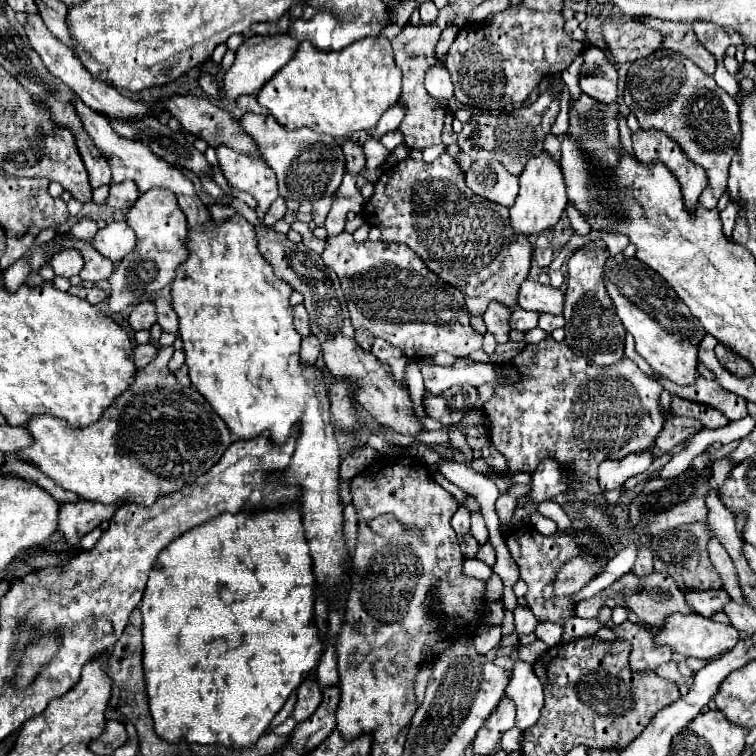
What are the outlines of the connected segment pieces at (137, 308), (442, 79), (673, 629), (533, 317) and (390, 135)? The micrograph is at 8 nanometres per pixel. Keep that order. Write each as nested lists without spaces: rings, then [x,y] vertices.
[[[139,302],[133,306],[129,314],[129,324],[133,330],[151,328],[155,322],[157,322],[157,316],[155,316],[155,308],[151,302]]]
[[[441,60],[427,70],[425,88],[435,100],[449,100],[453,96],[453,84],[451,84],[449,72],[447,72],[447,68],[443,68]]]
[[[673,614],[671,618],[667,618],[667,624],[655,636],[657,646],[669,646],[671,650],[675,650],[683,656],[693,656],[693,658],[701,658],[701,660],[721,656],[721,654],[729,652],[731,648],[735,648],[737,642],[739,642],[739,632],[735,632],[733,626],[719,624],[719,622],[715,622],[711,618],[703,618],[699,614],[693,614],[693,616]]]
[[[515,306],[513,312],[511,312],[511,320],[509,320],[509,324],[511,324],[513,330],[527,332],[527,330],[531,330],[531,328],[537,326],[537,320],[539,320],[539,314],[537,314],[537,312],[527,312],[527,310]]]
[[[397,130],[397,132],[387,132],[387,134],[383,134],[383,136],[381,136],[381,144],[383,144],[385,148],[393,150],[395,146],[403,144],[403,134],[401,134],[399,130]]]

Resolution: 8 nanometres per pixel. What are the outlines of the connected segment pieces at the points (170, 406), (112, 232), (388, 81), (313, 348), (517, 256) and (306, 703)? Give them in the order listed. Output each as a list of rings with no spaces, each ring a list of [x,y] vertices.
[[[159,348],[157,358],[141,368],[135,382],[105,410],[103,418],[87,428],[69,428],[63,420],[53,416],[35,416],[27,428],[33,434],[33,444],[19,452],[23,460],[39,468],[45,476],[65,490],[75,492],[83,500],[101,504],[153,504],[163,494],[179,492],[183,484],[195,482],[219,462],[231,434],[227,424],[215,414],[207,400],[191,386],[183,388],[169,370],[169,358],[175,348]]]
[[[111,222],[97,232],[93,248],[117,264],[127,252],[131,252],[131,248],[135,248],[135,232],[131,232],[125,222]]]
[[[375,36],[357,40],[355,44],[337,52],[321,52],[315,50],[311,42],[307,40],[301,42],[293,60],[289,60],[289,64],[285,64],[269,82],[265,82],[265,86],[257,94],[257,102],[263,108],[267,108],[277,118],[277,122],[289,130],[307,126],[313,132],[329,134],[339,140],[349,138],[357,130],[373,132],[381,114],[391,104],[395,104],[399,96],[401,96],[401,70],[393,60],[391,42],[383,36]]]
[[[309,334],[307,338],[303,338],[301,342],[301,360],[303,364],[313,364],[319,358],[319,340],[315,340],[315,334]]]
[[[441,154],[427,166],[415,166],[415,160],[411,158],[395,164],[379,178],[379,182],[375,182],[375,194],[365,202],[363,218],[367,224],[381,230],[383,242],[399,242],[409,246],[423,258],[431,272],[453,288],[459,288],[465,294],[465,304],[471,314],[483,314],[491,300],[515,306],[517,290],[529,272],[533,248],[525,236],[515,236],[507,208],[491,204],[467,188],[463,170],[449,154]]]
[[[303,680],[303,684],[297,690],[297,704],[293,710],[293,718],[295,722],[305,722],[319,706],[321,702],[321,688],[317,684],[317,680]]]

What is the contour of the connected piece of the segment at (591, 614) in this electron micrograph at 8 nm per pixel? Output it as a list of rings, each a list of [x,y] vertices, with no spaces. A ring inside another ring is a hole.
[[[593,596],[589,600],[581,600],[575,606],[575,614],[579,618],[597,618],[597,614],[603,606],[605,606],[605,596]]]

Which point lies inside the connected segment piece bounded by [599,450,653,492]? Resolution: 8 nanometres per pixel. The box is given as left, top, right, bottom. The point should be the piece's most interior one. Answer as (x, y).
(612, 473)

